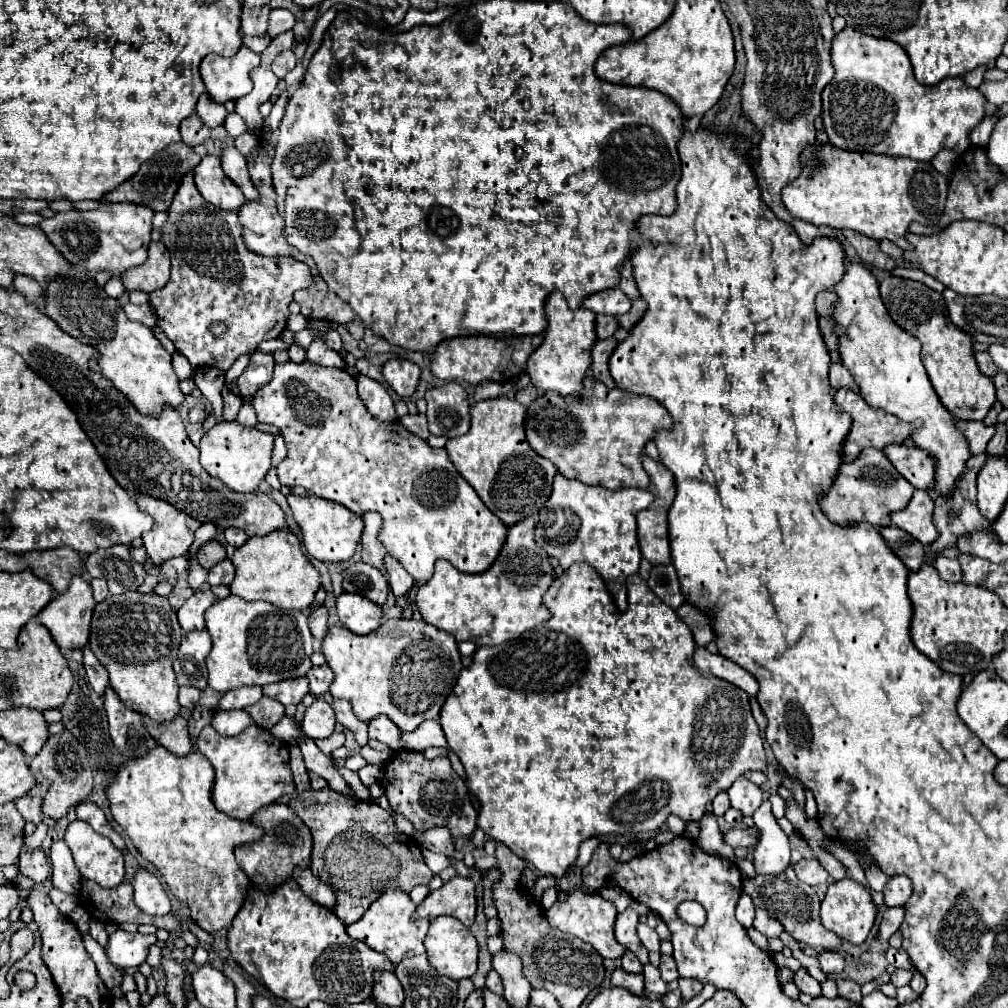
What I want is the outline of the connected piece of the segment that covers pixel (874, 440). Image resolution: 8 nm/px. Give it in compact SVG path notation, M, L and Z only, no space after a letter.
M839 388L839 390L835 392L835 404L837 404L841 410L849 412L851 418L853 418L851 428L849 428L849 434L847 434L847 438L843 440L843 452L841 452L841 456L847 458L847 462L853 462L863 448L875 446L875 448L883 450L883 446L887 446L887 444L891 444L891 442L899 442L899 444L901 444L905 438L909 438L909 432L911 432L913 426L915 426L915 424L903 422L901 418L891 416L891 414L887 414L887 412L883 412L883 410L877 410L877 408L867 406L867 402L863 400L863 396L857 394L857 392L851 392L851 390Z

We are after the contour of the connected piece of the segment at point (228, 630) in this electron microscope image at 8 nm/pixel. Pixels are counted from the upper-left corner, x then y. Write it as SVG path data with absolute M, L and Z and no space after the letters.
M237 596L217 600L205 612L207 632L213 640L213 650L207 656L209 686L217 692L227 692L237 686L267 686L287 678L305 676L311 664L311 630L307 616L299 610L283 612L267 602L245 602Z

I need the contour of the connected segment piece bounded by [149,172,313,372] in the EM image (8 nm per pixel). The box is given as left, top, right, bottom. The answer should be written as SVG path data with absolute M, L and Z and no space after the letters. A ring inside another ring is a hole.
M191 172L183 176L183 184L179 186L169 208L169 220L161 230L161 242L171 254L171 278L167 286L149 294L149 304L157 314L157 328L175 344L177 352L189 360L193 370L217 368L227 372L241 354L253 354L259 342L279 338L291 316L289 304L293 302L293 294L313 284L309 266L293 256L261 256L249 250L243 244L243 226L239 222L237 210L227 212L211 206L197 192ZM211 322L229 324L229 332L223 338L215 338L209 332Z

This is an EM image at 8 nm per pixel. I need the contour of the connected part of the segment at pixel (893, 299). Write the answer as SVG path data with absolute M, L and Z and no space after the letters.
M887 276L879 284L879 290L889 316L921 342L921 360L943 406L947 406L947 410L951 410L951 414L959 420L983 420L989 406L995 402L995 386L991 378L979 374L973 358L973 340L947 318L943 296L921 282L895 276Z

